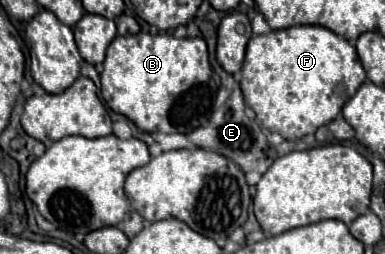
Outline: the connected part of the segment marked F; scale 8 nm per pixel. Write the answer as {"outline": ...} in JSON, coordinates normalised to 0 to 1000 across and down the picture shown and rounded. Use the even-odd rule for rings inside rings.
{"outline":[[[769,98],[691,138],[660,138],[639,185],[639,232],[629,264],[629,374],[644,421],[660,429],[665,469],[696,508],[727,524],[738,547],[784,547],[790,531],[821,524],[826,500],[873,469],[894,406],[930,358],[951,319],[951,280],[930,232],[925,193],[883,138],[847,106]]]}

